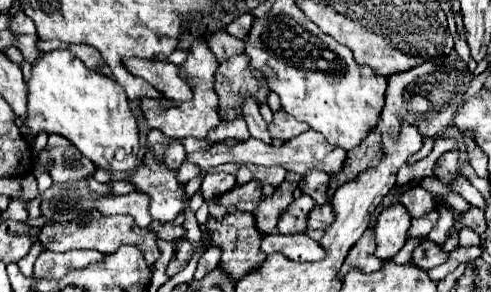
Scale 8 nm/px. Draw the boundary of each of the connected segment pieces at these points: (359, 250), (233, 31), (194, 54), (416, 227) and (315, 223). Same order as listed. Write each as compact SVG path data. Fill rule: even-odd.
M373 226L365 230L365 234L355 242L355 246L349 250L339 274L345 276L351 268L361 268L365 272L373 272L381 268L381 260L375 256L375 242L373 242Z
M243 14L243 16L239 16L235 22L231 22L231 24L227 26L227 32L229 32L231 36L243 40L243 38L247 38L251 26L253 26L253 16L251 16L251 14Z
M201 40L195 42L189 48L189 56L187 56L185 64L181 64L181 74L185 78L193 80L193 98L189 102L169 102L165 108L163 108L163 102L149 106L145 110L149 126L161 130L167 136L175 136L175 138L187 138L187 136L207 138L207 132L221 122L221 116L217 112L219 98L217 98L217 92L213 92L213 74L215 74L217 66L219 66L219 62L215 60L209 46Z
M433 208L431 212L419 216L419 218L413 218L413 222L411 222L411 230L409 230L409 236L411 236L411 238L415 238L415 236L427 236L429 230L435 226L437 218L439 218L439 212L437 212L435 208Z
M315 204L315 208L311 210L309 214L309 228L311 230L327 230L329 228L329 222L333 222L333 206L331 204Z

